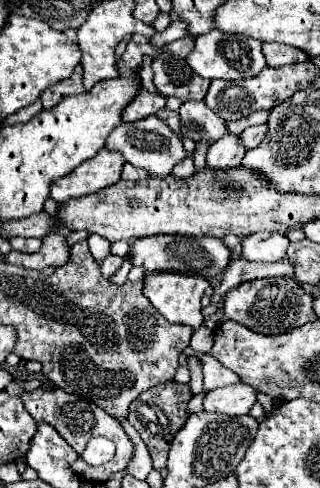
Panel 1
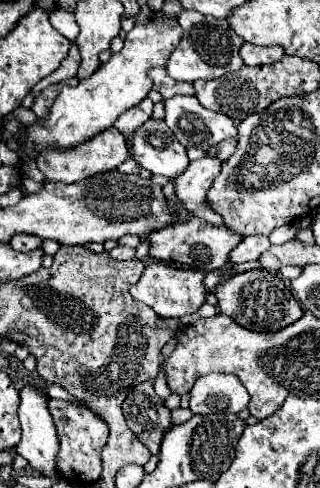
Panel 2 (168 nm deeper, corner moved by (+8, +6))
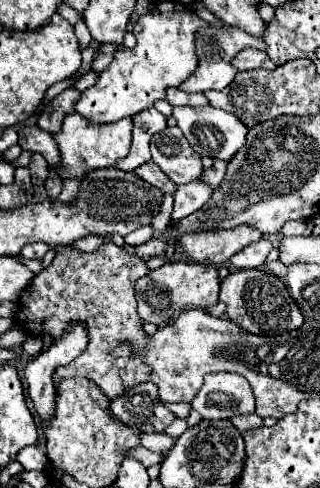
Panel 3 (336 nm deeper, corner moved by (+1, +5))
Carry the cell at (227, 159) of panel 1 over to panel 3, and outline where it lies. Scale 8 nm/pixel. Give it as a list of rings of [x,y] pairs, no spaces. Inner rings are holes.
[[[201,178],[177,186],[177,190],[173,194],[175,196],[175,208],[173,208],[171,218],[181,220],[181,218],[197,212],[211,198],[211,194],[213,194],[213,188],[207,182],[203,182]]]

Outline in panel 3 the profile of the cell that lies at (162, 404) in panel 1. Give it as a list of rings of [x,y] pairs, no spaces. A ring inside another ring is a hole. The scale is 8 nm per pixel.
[[[143,382],[111,402],[111,412],[139,432],[165,432],[175,414],[159,400],[157,386]]]

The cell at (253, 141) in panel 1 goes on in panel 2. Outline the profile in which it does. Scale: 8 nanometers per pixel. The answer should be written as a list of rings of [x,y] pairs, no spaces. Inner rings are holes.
[[[228,139],[222,145],[214,145],[214,149],[210,153],[216,155],[220,161],[226,161],[234,153],[234,149],[236,149],[236,139]]]

